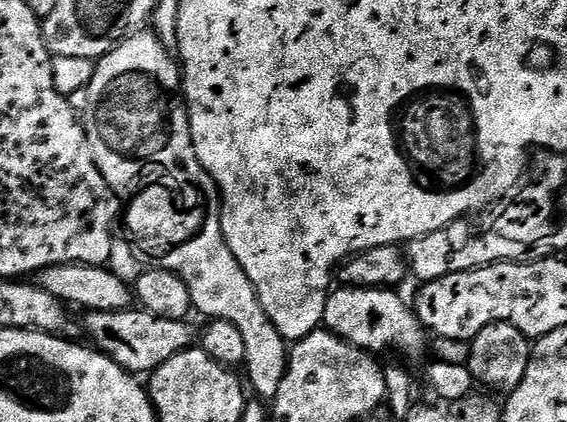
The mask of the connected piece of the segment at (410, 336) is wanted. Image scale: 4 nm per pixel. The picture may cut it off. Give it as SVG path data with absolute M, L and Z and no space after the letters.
M345 285L344 290L339 290L339 288L333 289L331 293L329 293L328 299L326 300L326 308L324 309L324 321L322 323L323 329L329 330L331 334L337 334L339 338L342 340L346 340L351 346L357 346L360 350L366 350L371 352L373 355L380 356L380 353L383 350L392 350L396 349L398 353L405 354L408 358L416 358L419 356L423 350L426 350L426 342L424 346L424 338L426 339L426 331L420 319L416 317L415 309L410 308L409 303L408 306L403 302L402 299L399 298L397 291L392 288L381 288L378 290L368 290L364 286L349 286Z

